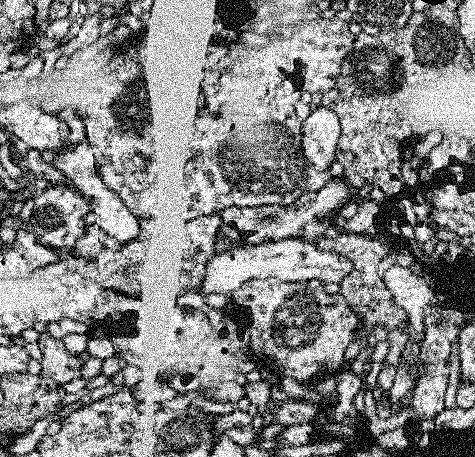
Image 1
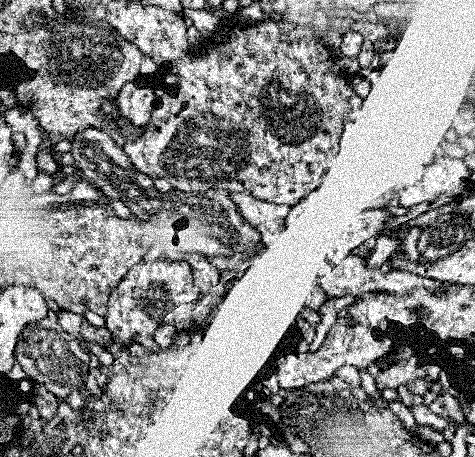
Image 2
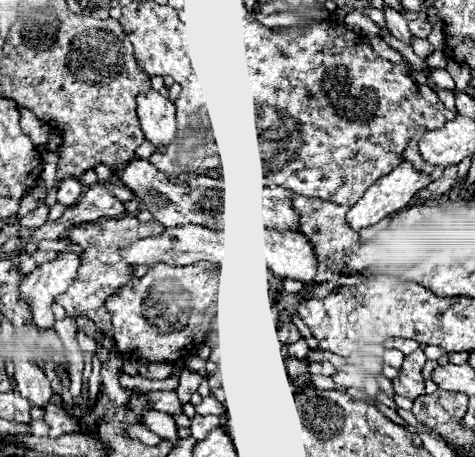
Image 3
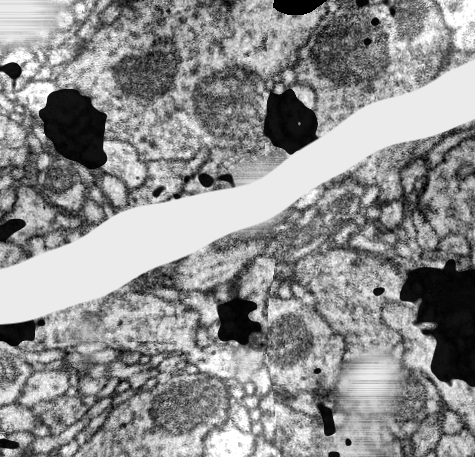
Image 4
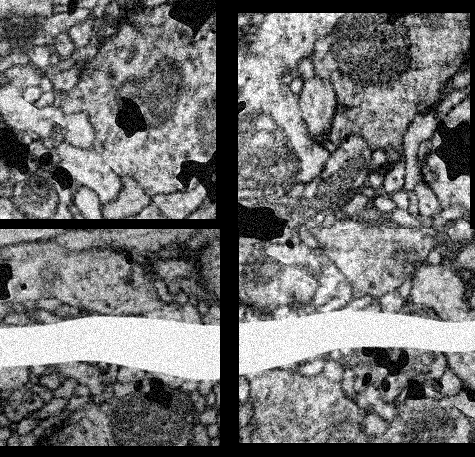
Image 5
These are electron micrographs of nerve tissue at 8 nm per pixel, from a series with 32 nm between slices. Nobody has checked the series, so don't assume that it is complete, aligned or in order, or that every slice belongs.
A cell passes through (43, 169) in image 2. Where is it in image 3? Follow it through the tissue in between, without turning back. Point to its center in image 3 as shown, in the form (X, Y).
(70, 191)

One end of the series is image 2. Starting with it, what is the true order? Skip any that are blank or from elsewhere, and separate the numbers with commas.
2, 5, 4, 3, 1

